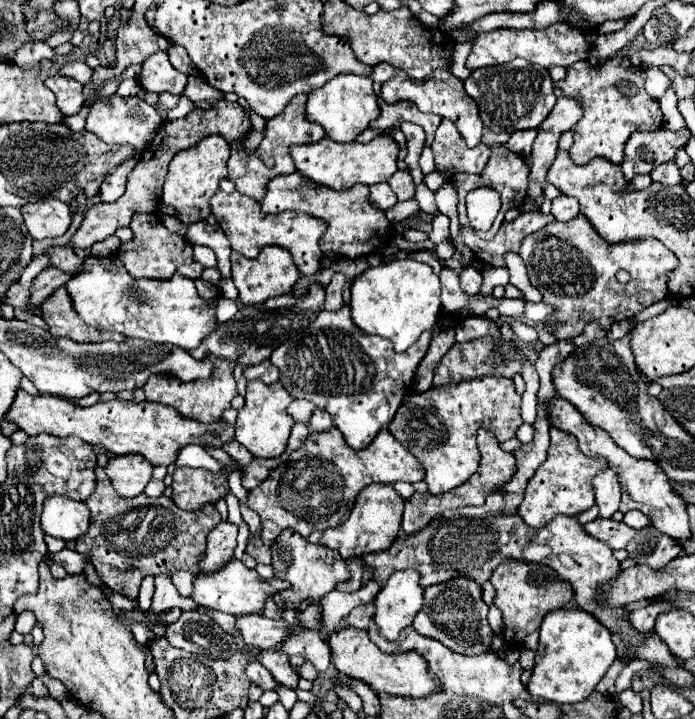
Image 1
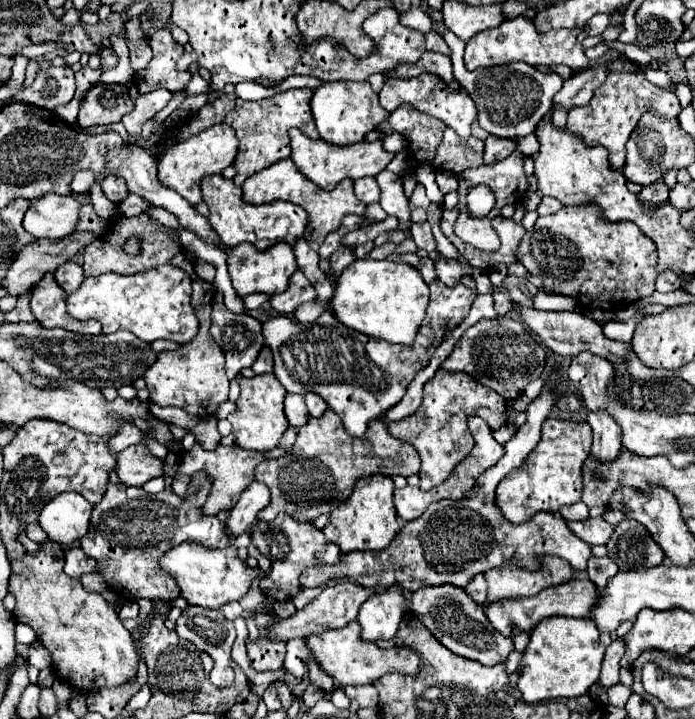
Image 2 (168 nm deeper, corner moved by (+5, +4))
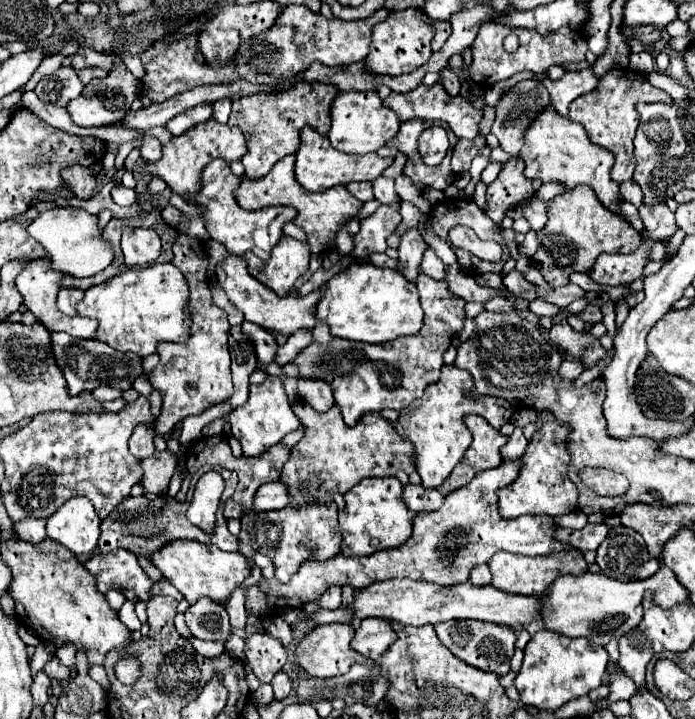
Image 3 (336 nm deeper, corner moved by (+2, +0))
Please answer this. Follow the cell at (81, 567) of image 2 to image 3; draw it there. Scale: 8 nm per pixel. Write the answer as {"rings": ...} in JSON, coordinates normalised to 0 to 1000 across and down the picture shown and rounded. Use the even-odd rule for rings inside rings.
{"rings":[[[178,764],[153,772],[132,772],[121,780],[121,789],[138,803],[141,822],[147,825],[155,819],[176,819],[184,836],[199,839],[216,833],[216,803],[199,786],[199,777]]]}

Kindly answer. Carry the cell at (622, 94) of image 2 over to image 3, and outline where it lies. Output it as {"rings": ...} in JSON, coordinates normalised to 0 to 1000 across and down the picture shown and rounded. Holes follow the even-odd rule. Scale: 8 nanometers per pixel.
{"rings":[[[883,96],[878,102],[872,102],[863,113],[860,113],[860,121],[832,138],[826,138],[826,143],[820,146],[820,166],[835,171],[849,196],[863,202],[863,204],[872,204],[875,210],[883,213],[886,218],[886,227],[881,232],[881,252],[886,255],[895,255],[895,252],[904,252],[909,249],[909,241],[912,241],[912,213],[909,213],[909,193],[912,193],[912,185],[915,185],[915,177],[921,171],[921,160],[915,154],[915,143],[941,143],[941,140],[955,140],[955,143],[964,143],[967,135],[953,127],[953,124],[944,124],[932,107],[921,99],[909,99],[909,96]]]}

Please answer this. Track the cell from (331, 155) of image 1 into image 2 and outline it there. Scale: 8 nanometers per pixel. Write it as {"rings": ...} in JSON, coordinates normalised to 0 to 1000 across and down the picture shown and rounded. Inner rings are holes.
{"rings":[[[419,179],[416,182],[419,191],[419,221],[424,227],[424,232],[450,255],[456,255],[465,263],[479,263],[491,249],[502,246],[502,249],[517,249],[525,243],[540,246],[542,241],[548,241],[563,221],[568,218],[565,213],[557,213],[551,207],[551,196],[522,196],[514,202],[499,202],[499,204],[485,204],[476,199],[468,199],[465,193],[445,193],[442,188],[436,188],[430,179]]]}

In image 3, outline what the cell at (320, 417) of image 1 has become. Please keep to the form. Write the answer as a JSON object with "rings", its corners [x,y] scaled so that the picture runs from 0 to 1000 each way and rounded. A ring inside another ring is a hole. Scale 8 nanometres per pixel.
{"rings":[[[429,527],[429,547],[455,572],[472,572],[481,563],[481,552],[472,533],[449,530],[449,527]]]}

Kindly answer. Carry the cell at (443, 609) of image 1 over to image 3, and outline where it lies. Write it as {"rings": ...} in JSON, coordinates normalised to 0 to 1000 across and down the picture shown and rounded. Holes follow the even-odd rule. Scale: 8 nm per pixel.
{"rings":[[[650,861],[642,866],[627,866],[624,878],[639,900],[645,900],[668,922],[688,928],[694,933],[711,933],[714,939],[728,939],[734,933],[734,917],[740,908],[742,880],[731,872],[717,872],[714,866],[682,864],[682,861]]]}

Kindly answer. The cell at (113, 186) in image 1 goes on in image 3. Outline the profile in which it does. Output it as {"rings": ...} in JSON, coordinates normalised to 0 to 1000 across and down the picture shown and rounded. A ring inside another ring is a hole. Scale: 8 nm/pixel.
{"rings":[[[167,257],[161,263],[161,277],[164,277],[164,282],[170,282],[176,288],[187,288],[196,280],[196,266],[184,263],[178,257]]]}

